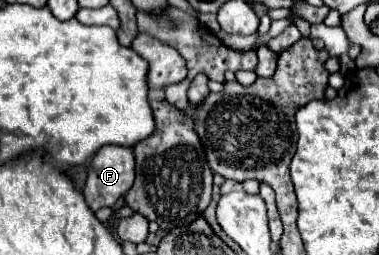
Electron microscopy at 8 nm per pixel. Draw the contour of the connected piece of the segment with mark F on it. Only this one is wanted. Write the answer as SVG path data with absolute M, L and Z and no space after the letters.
M126 146L100 148L88 166L84 198L96 212L124 196L134 182L134 152Z

